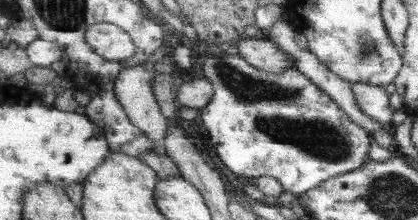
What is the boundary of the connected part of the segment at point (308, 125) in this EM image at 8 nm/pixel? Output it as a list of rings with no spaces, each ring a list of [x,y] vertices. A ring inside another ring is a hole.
[[[207,40],[201,54],[192,56],[187,73],[195,80],[206,77],[215,83],[215,98],[202,109],[202,120],[218,156],[239,176],[273,176],[285,185],[285,190],[299,196],[319,188],[331,178],[361,169],[371,160],[372,133],[353,121],[330,94],[294,64],[284,74],[266,72],[252,66],[233,47]]]

